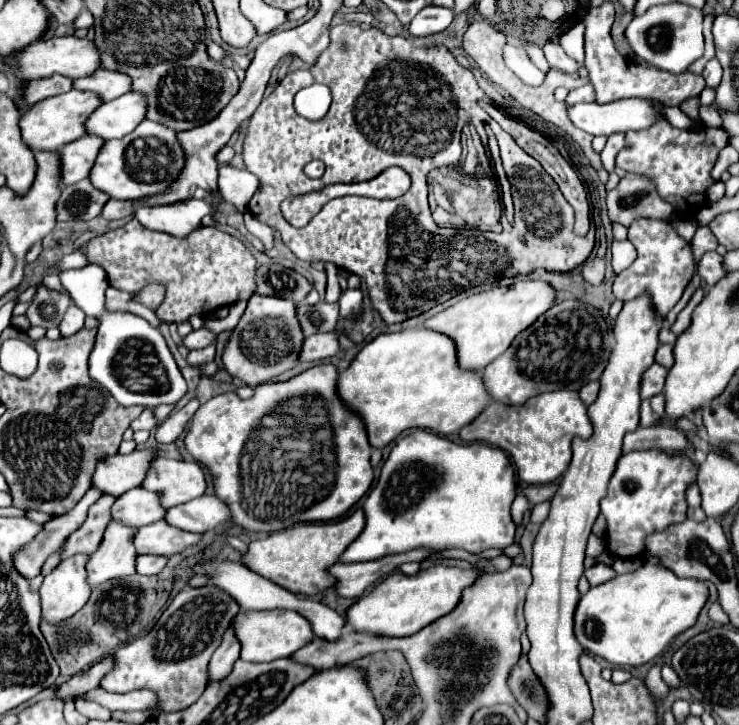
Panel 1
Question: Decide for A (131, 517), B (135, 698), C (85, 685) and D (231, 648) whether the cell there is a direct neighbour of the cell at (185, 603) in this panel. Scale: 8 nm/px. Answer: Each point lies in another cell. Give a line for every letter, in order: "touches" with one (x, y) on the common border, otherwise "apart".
A: apart
B: touches (133, 690)
C: touches (109, 671)
D: touches (215, 650)

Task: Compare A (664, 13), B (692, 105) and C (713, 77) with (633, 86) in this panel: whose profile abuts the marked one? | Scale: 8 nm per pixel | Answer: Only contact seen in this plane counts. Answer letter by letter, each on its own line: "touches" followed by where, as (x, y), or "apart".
A: touches (663, 70)
B: touches (687, 98)
C: touches (704, 80)

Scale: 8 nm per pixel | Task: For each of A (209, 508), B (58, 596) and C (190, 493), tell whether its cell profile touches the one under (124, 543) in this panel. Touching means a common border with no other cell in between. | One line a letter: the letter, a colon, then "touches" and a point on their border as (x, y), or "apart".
A: apart
B: touches (87, 572)
C: apart

